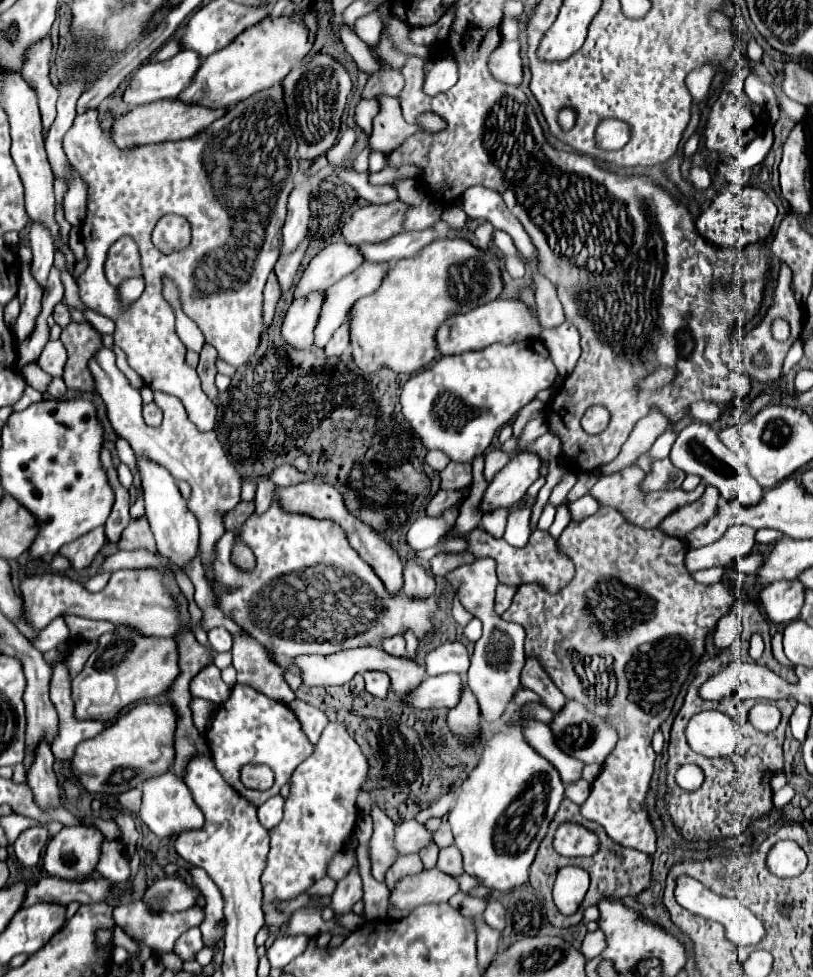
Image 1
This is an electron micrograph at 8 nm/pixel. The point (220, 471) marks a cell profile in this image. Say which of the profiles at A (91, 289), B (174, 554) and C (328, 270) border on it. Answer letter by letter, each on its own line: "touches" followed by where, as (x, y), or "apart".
A: touches (193, 422)
B: touches (159, 465)
C: apart

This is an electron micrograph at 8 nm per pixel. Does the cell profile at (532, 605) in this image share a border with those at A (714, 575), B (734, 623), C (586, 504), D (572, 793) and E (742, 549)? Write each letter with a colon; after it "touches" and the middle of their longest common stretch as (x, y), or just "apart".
A: touches (702, 582)
B: touches (720, 618)
C: touches (587, 516)
D: touches (588, 794)
E: touches (685, 561)

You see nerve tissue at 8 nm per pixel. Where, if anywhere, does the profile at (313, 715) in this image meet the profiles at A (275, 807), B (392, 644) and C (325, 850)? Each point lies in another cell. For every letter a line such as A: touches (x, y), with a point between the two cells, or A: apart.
A: apart
B: apart
C: touches (321, 732)

